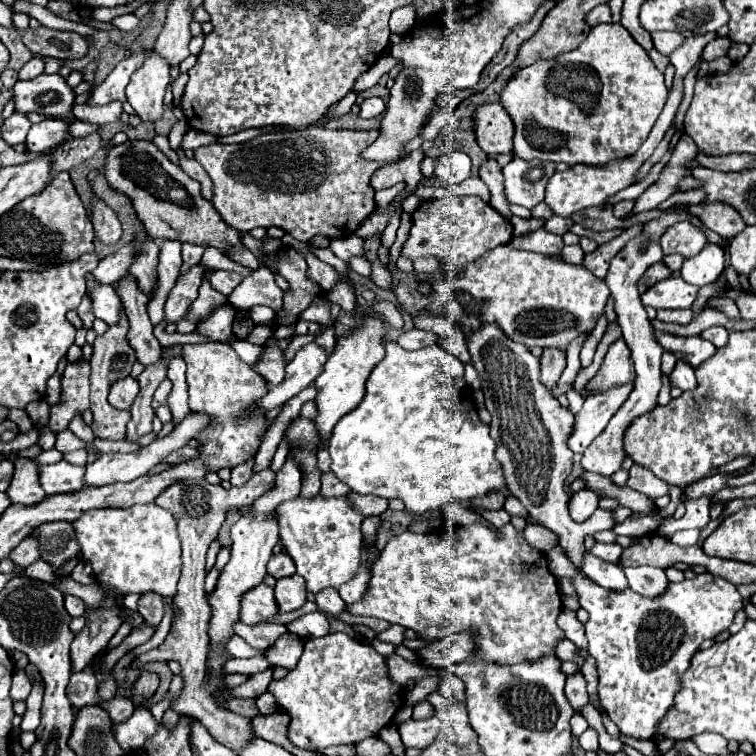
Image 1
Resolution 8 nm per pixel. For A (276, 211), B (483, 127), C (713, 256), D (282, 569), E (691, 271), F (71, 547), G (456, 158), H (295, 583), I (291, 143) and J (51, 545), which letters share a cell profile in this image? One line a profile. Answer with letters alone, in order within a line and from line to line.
A I
B
C E
D
F J
G
H

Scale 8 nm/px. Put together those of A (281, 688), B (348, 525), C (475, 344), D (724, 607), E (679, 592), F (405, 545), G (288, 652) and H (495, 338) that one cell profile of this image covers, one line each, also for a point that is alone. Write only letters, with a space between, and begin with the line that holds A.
A
B
C H
D E
F
G

